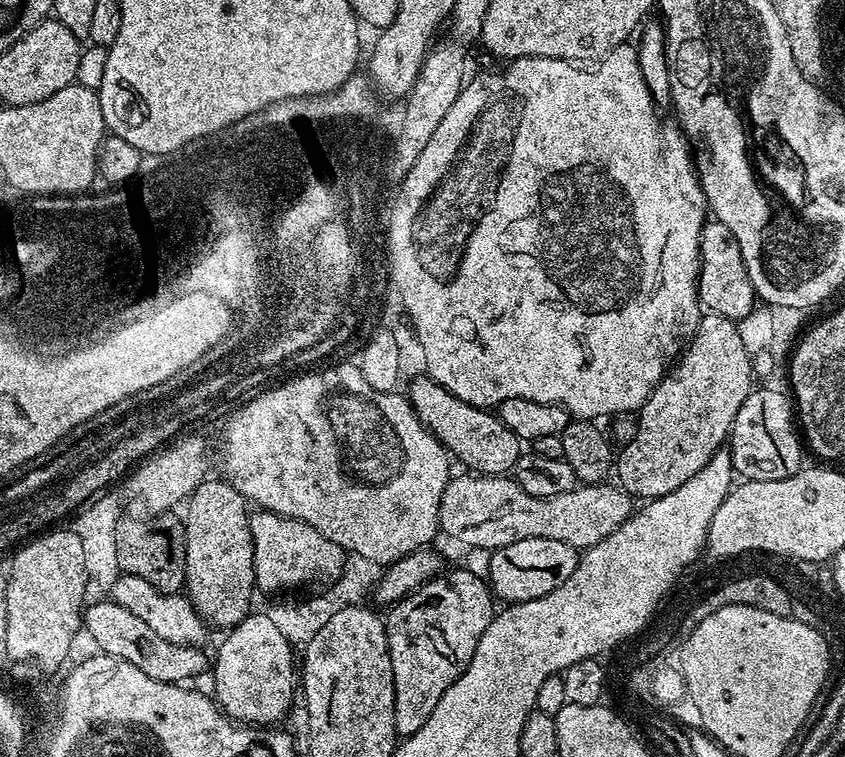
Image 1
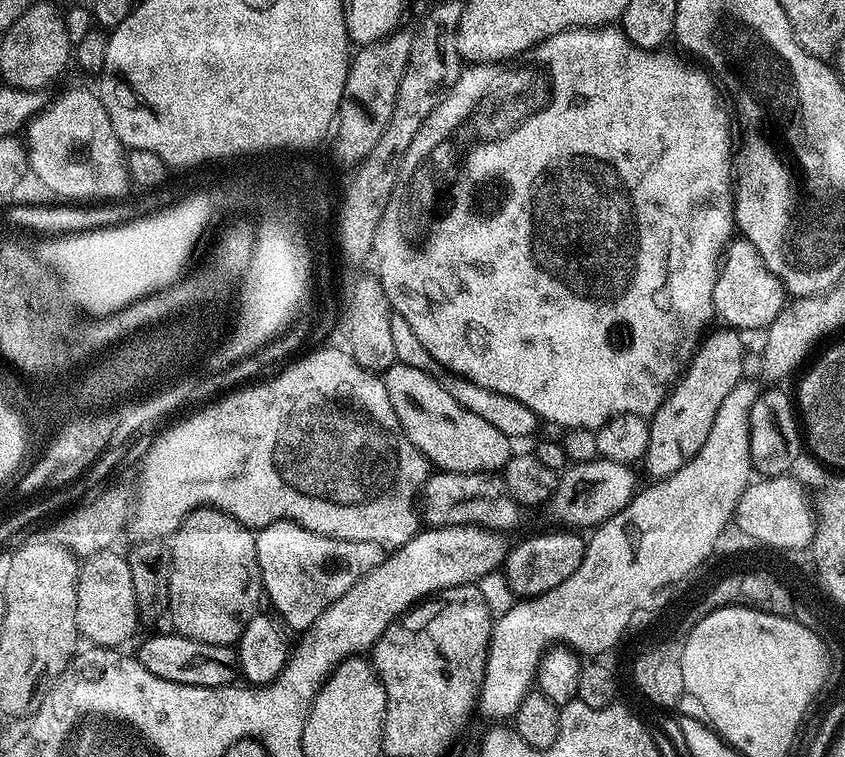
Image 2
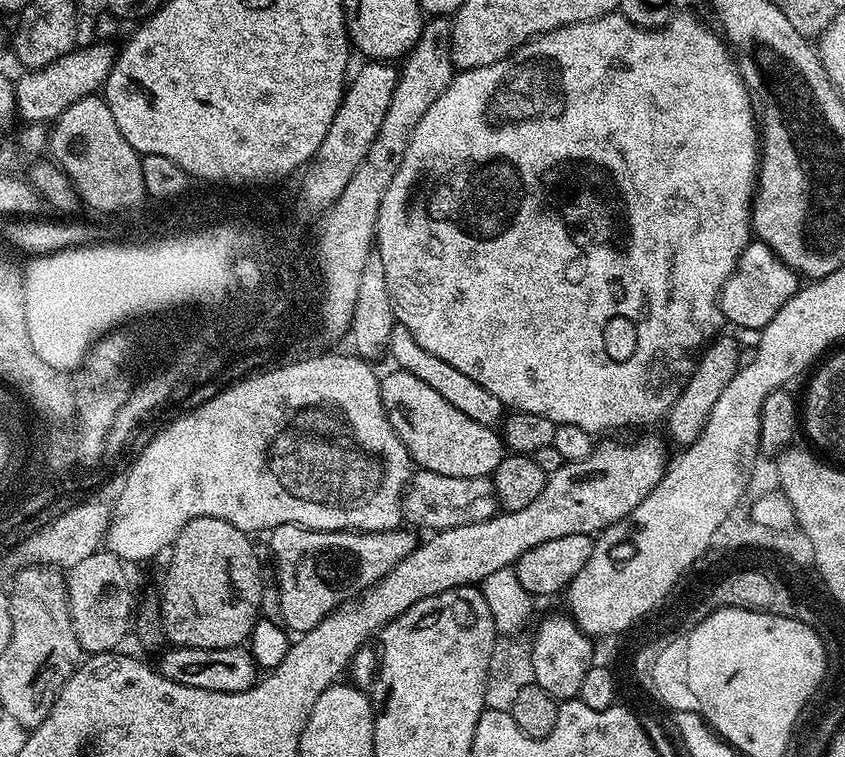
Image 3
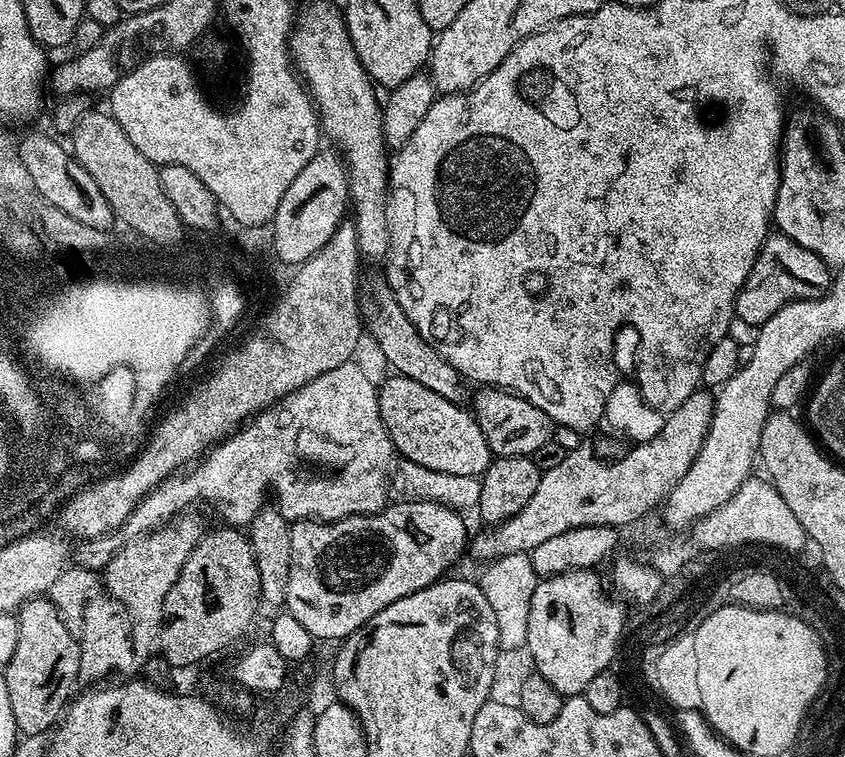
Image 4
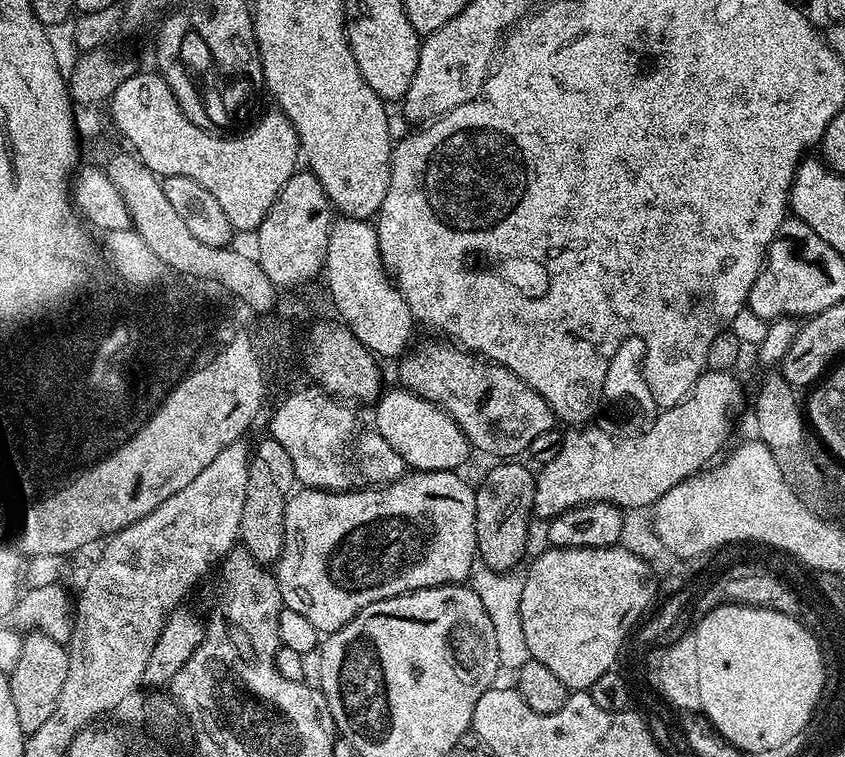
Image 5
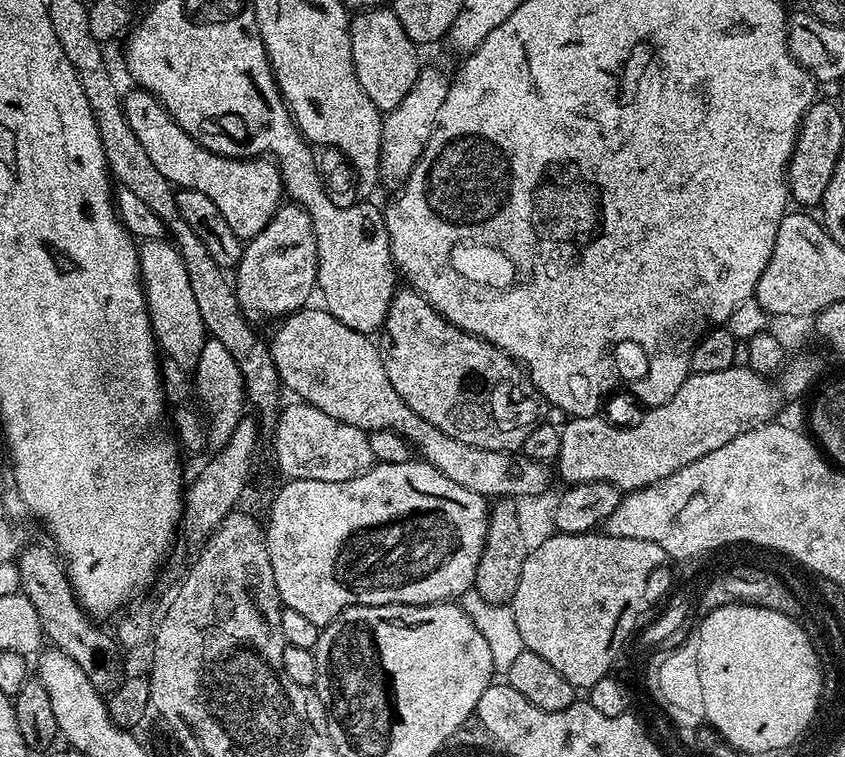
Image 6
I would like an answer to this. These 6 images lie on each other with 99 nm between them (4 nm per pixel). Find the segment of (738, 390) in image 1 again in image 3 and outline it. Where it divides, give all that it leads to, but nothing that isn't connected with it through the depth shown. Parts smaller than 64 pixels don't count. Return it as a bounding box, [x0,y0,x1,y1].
[666,334,742,446]

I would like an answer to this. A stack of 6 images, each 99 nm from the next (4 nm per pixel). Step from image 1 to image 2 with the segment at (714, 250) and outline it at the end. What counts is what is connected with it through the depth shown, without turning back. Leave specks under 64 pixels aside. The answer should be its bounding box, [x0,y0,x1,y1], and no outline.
[713,238,786,330]

